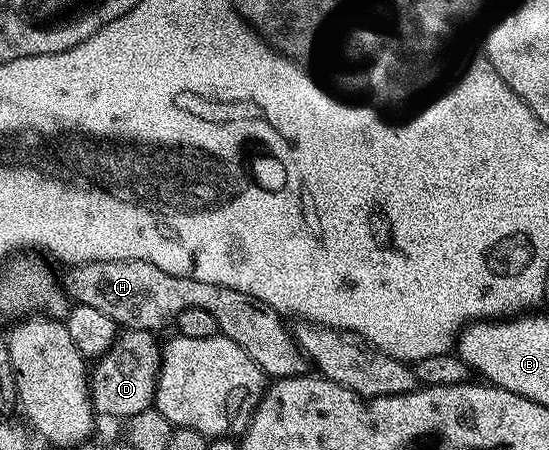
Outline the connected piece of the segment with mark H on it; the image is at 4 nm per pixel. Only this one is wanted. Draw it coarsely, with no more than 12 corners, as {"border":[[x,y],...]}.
{"border":[[145,260],[72,266],[70,301],[159,332],[205,308],[268,379],[309,370],[284,319]]}

